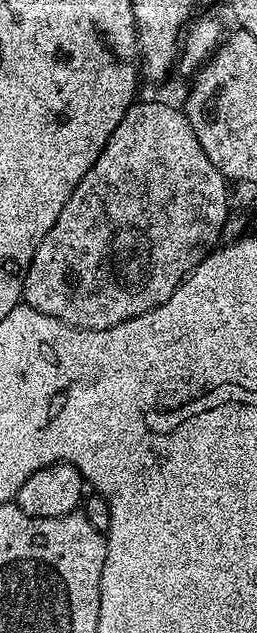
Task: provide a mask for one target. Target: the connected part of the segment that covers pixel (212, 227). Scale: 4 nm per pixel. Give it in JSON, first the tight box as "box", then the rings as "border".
{"box":[23,100,231,330],"border":[[[143,100],[134,102],[127,110],[127,114],[123,114],[119,126],[115,126],[111,138],[107,138],[107,146],[103,146],[103,150],[99,154],[99,158],[95,158],[91,170],[87,170],[87,174],[83,174],[83,178],[79,182],[79,186],[75,186],[71,198],[67,198],[63,210],[59,210],[59,218],[55,218],[55,226],[51,226],[51,230],[47,230],[47,238],[43,238],[43,242],[39,242],[39,250],[35,250],[35,258],[31,262],[29,273],[25,275],[23,300],[28,307],[39,310],[43,316],[59,318],[63,322],[74,324],[77,328],[103,330],[135,318],[139,314],[147,314],[151,310],[155,310],[155,306],[167,302],[167,298],[171,298],[171,294],[175,294],[175,290],[180,286],[182,280],[199,266],[201,260],[204,260],[218,247],[219,241],[222,239],[225,220],[231,215],[231,208],[229,208],[230,185],[227,183],[225,175],[219,170],[215,170],[215,166],[211,166],[211,158],[207,158],[207,154],[203,154],[203,146],[199,146],[199,138],[195,138],[195,130],[191,130],[191,122],[185,117],[184,111],[180,107],[172,108],[171,105],[160,104],[157,100]]]}

